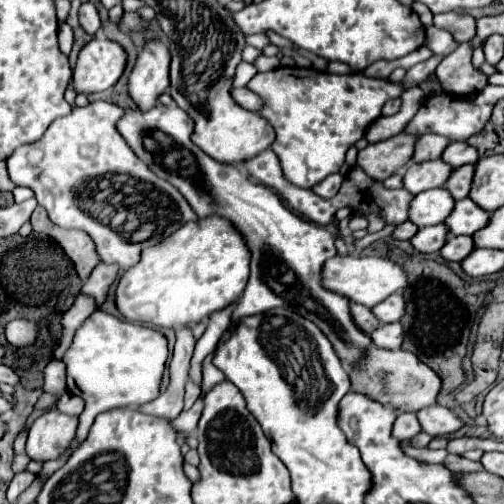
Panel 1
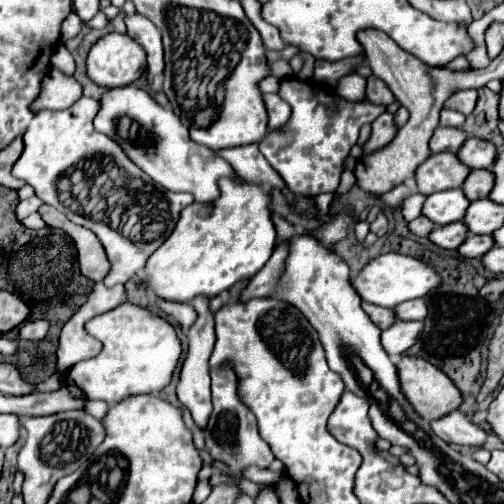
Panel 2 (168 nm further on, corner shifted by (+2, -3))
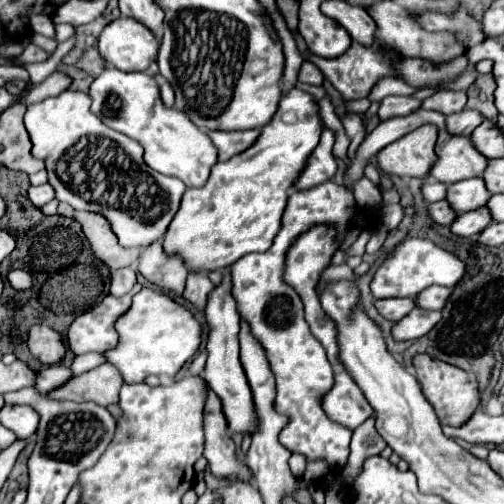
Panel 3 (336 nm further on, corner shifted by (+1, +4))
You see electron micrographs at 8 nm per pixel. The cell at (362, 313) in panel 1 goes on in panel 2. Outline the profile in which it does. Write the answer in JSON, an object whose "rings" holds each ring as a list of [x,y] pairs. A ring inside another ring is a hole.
{"rings":[[[363,302],[361,308],[367,312],[367,316],[369,316],[369,318],[377,324],[377,328],[381,328],[381,330],[389,328],[389,326],[395,322],[395,314],[393,314],[393,310],[389,310],[389,308],[381,308],[381,306],[367,304],[367,302]]]}

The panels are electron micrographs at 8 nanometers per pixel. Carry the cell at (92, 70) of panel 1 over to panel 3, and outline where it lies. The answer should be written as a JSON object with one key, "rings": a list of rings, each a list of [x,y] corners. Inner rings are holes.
{"rings":[[[118,17],[100,35],[100,55],[120,71],[146,71],[156,59],[160,39],[144,23]]]}

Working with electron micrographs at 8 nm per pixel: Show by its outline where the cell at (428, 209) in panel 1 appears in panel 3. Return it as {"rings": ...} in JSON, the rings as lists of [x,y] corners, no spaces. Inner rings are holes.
{"rings":[[[472,177],[468,181],[458,181],[456,185],[448,185],[448,201],[452,209],[460,215],[466,211],[480,209],[488,203],[488,187],[484,185],[482,177]]]}

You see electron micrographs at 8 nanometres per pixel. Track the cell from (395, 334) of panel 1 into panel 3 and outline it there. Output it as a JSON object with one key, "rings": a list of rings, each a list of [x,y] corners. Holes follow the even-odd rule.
{"rings":[[[414,307],[404,319],[394,323],[392,335],[398,341],[408,341],[408,339],[420,339],[426,335],[436,323],[440,321],[440,311],[428,311]]]}

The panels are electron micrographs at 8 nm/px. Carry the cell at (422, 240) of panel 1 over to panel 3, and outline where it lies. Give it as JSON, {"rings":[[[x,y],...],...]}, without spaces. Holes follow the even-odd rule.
{"rings":[[[480,207],[476,211],[468,211],[456,217],[456,221],[450,225],[452,233],[460,235],[460,237],[472,237],[482,233],[488,225],[492,223],[492,215],[488,211],[488,207]]]}

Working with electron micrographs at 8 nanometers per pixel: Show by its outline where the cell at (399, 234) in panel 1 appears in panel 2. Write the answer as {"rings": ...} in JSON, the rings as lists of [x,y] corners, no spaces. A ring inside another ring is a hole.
{"rings":[[[419,216],[417,220],[409,222],[407,226],[409,226],[409,230],[411,230],[415,236],[427,236],[427,234],[431,232],[431,228],[433,228],[433,224],[431,224],[425,216]]]}

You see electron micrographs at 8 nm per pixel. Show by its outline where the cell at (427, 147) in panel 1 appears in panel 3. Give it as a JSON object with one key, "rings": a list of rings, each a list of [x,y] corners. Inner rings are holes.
{"rings":[[[464,109],[460,113],[452,113],[446,117],[448,133],[454,133],[454,135],[470,135],[482,121],[484,121],[484,115],[476,113],[474,109]]]}

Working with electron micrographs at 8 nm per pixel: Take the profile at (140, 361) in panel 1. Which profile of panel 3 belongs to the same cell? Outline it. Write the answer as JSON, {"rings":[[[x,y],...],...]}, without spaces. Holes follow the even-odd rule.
{"rings":[[[144,287],[134,295],[128,313],[116,321],[116,331],[120,343],[104,355],[118,367],[126,383],[142,383],[148,375],[176,375],[202,343],[202,325],[196,321],[192,311],[170,295],[150,287]]]}

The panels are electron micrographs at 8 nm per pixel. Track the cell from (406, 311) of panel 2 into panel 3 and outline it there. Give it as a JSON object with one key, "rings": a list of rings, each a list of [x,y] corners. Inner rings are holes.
{"rings":[[[428,287],[424,289],[418,297],[416,303],[422,309],[432,309],[432,311],[440,311],[444,309],[444,305],[448,303],[448,297],[452,295],[452,289],[448,287]]]}

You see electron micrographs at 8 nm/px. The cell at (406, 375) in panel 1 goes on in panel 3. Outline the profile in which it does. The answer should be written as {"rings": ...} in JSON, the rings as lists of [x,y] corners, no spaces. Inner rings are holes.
{"rings":[[[416,355],[414,369],[416,369],[416,379],[422,385],[422,393],[434,407],[442,425],[460,427],[464,425],[464,421],[468,421],[468,417],[472,417],[472,413],[480,405],[480,393],[478,393],[478,381],[470,373],[428,355]]]}

